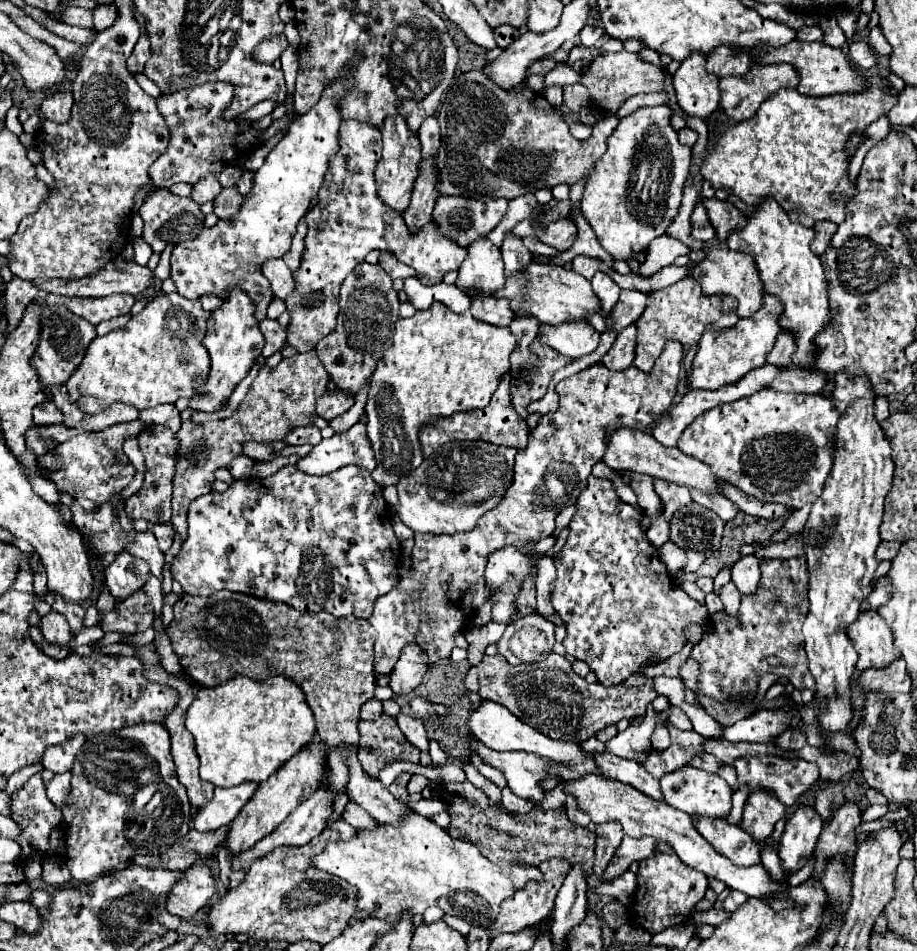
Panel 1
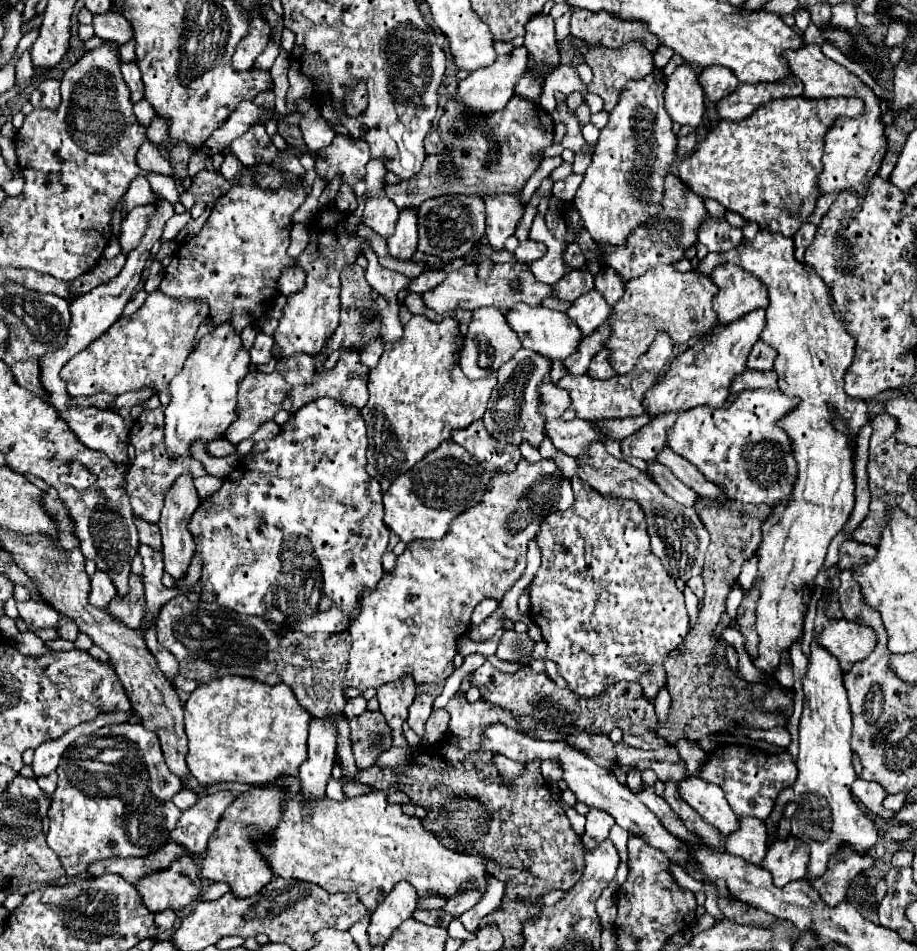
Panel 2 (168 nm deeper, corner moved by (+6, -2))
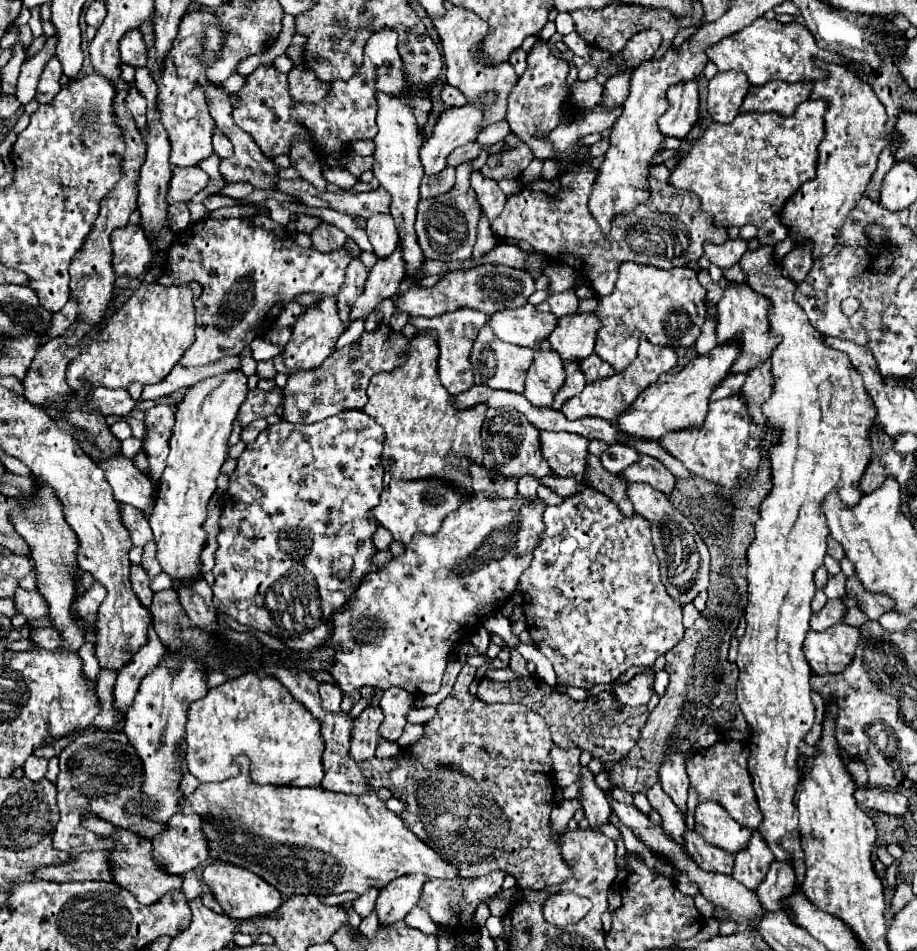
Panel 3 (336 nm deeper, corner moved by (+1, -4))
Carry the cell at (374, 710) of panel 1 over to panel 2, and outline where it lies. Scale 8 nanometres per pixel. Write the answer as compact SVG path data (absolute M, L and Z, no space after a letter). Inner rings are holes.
M354 697L354 699L348 699L348 705L346 705L346 709L344 709L344 715L348 717L348 719L352 719L352 717L358 717L360 713L364 713L366 711L366 699L364 697Z

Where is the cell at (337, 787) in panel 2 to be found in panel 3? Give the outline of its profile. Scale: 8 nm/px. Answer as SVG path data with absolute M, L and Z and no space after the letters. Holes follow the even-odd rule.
M249 673L241 679L229 679L223 685L209 689L207 695L189 707L187 719L187 763L189 771L201 783L215 783L231 777L231 763L237 755L247 755L251 759L251 781L257 785L297 785L297 787L317 787L325 777L323 769L323 739L319 719L305 709L303 703L295 701L293 695L271 675Z

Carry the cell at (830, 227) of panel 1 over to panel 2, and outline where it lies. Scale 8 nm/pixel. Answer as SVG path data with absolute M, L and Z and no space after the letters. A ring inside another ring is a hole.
M804 223L804 225L796 231L796 235L792 237L792 239L794 239L794 257L796 257L798 261L802 261L804 249L812 243L814 235L816 235L816 225L812 225L812 223Z

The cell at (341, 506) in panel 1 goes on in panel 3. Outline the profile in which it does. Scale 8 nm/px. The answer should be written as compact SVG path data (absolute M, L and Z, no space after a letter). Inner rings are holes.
M347 409L341 411L339 415L331 415L329 419L309 423L309 425L297 425L297 423L287 423L281 419L277 425L269 425L265 431L259 433L257 441L247 445L245 453L237 459L237 469L231 475L231 483L227 489L227 501L221 509L219 517L219 535L217 535L217 551L215 551L215 583L213 583L213 605L225 613L231 615L237 623L253 627L257 631L269 633L277 637L283 645L291 649L313 649L317 645L323 645L329 641L333 635L333 615L343 611L345 603L355 595L359 589L361 579L377 569L375 563L375 553L377 547L373 543L373 535L379 529L377 519L373 519L371 511L373 507L381 501L381 491L383 491L383 467L379 461L381 455L381 443L383 443L383 431L381 427L361 409Z

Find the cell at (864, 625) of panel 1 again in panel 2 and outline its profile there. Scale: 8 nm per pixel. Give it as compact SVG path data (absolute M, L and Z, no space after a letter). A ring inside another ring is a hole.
M836 619L832 625L824 627L824 633L820 633L816 641L840 661L842 671L848 671L856 661L862 661L868 657L868 653L872 653L876 645L876 633L866 625L852 623L848 619Z

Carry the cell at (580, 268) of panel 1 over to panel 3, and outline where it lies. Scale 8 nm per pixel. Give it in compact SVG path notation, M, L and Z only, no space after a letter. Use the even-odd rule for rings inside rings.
M569 289L565 293L553 293L553 295L549 295L545 305L547 305L547 309L551 313L561 317L561 315L567 315L567 313L575 313L577 307L579 307L579 299L575 295L575 289Z

